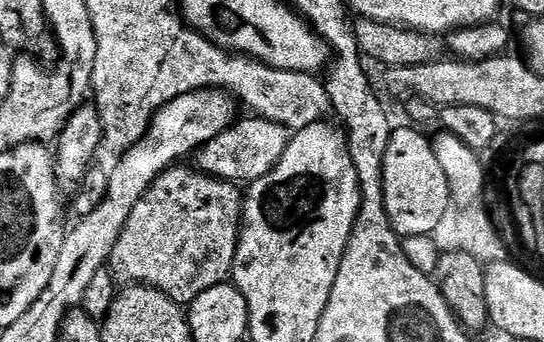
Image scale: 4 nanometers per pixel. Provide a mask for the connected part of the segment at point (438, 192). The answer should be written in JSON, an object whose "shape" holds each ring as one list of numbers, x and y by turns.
{"shape":[[409,124,402,125,398,125,387,140,381,161,381,192,385,211,394,234,404,237,432,235,445,210,451,206,449,181,435,160,430,139,417,131,420,129]]}

